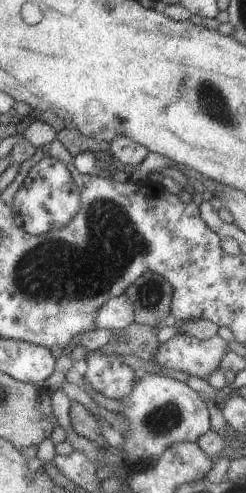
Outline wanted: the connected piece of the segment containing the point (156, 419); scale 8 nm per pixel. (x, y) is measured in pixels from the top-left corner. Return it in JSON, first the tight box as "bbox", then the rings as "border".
{"bbox":[117,373,210,468],"border":[[[146,373],[137,379],[127,396],[121,400],[121,411],[117,414],[128,424],[128,430],[122,435],[122,449],[128,454],[131,466],[141,468],[152,466],[168,446],[176,442],[196,442],[197,438],[210,429],[210,414],[207,413],[205,401],[187,383],[159,374]]]}

